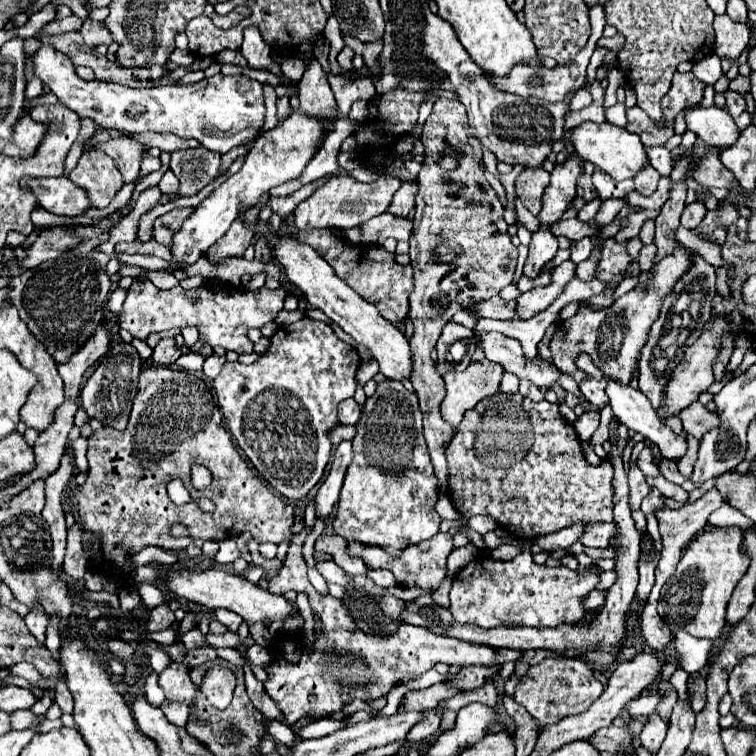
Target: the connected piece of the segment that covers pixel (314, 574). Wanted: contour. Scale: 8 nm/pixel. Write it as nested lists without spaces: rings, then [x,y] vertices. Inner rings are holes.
[[[315,567],[308,568],[308,577],[314,588],[321,594],[328,594],[328,585]]]

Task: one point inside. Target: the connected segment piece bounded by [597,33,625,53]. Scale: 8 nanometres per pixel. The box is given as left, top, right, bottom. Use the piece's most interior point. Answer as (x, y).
(615, 43)

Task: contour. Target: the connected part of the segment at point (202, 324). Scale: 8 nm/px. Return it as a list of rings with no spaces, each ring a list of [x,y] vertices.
[[[135,279],[133,285],[127,289],[127,299],[123,303],[123,311],[119,317],[121,329],[127,329],[137,339],[147,339],[153,331],[165,331],[165,329],[185,329],[185,327],[197,327],[199,337],[211,345],[211,347],[225,347],[235,353],[253,353],[255,343],[249,341],[247,331],[253,327],[263,327],[265,323],[273,321],[277,313],[283,309],[285,291],[279,287],[275,291],[269,289],[257,289],[257,291],[239,291],[233,285],[219,285],[219,289],[213,289],[211,285],[203,285],[199,289],[183,289],[173,287],[169,291],[157,289],[149,279]]]

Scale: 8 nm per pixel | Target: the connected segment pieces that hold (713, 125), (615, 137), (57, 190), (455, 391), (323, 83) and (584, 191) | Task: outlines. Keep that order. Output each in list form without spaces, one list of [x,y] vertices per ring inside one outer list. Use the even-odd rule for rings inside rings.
[[[695,107],[687,111],[685,119],[687,119],[687,129],[697,133],[711,147],[719,149],[731,147],[737,143],[741,133],[727,109]]]
[[[581,123],[579,127],[575,127],[571,141],[579,157],[603,169],[615,181],[633,179],[639,171],[643,171],[649,165],[649,157],[645,153],[641,137],[637,133],[629,133],[623,127],[615,127],[611,123]]]
[[[25,177],[23,185],[31,187],[31,191],[37,197],[39,207],[43,207],[55,215],[75,217],[91,207],[83,189],[79,189],[67,177],[47,177],[47,179]]]
[[[483,359],[471,361],[465,371],[449,371],[443,375],[447,395],[441,403],[441,413],[451,427],[457,427],[467,409],[473,409],[479,401],[493,397],[499,391],[499,383],[505,369],[497,363]]]
[[[311,57],[307,61],[307,71],[299,81],[301,113],[311,113],[313,117],[337,117],[339,111],[327,77],[329,75],[323,71],[317,57]]]
[[[585,165],[585,171],[583,171],[583,179],[579,179],[579,187],[577,187],[577,195],[583,197],[587,203],[589,201],[595,201],[599,195],[591,183],[591,175],[593,175],[593,165]]]

